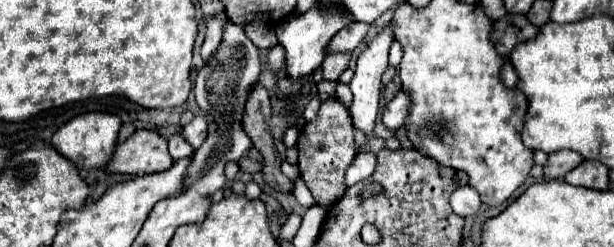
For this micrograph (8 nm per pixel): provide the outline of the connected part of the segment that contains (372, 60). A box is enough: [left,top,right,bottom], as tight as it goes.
[350,23,394,136]

